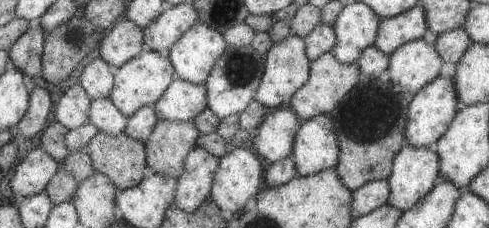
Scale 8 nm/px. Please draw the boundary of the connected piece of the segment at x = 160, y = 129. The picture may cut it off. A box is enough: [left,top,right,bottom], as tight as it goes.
[144,120,199,179]

